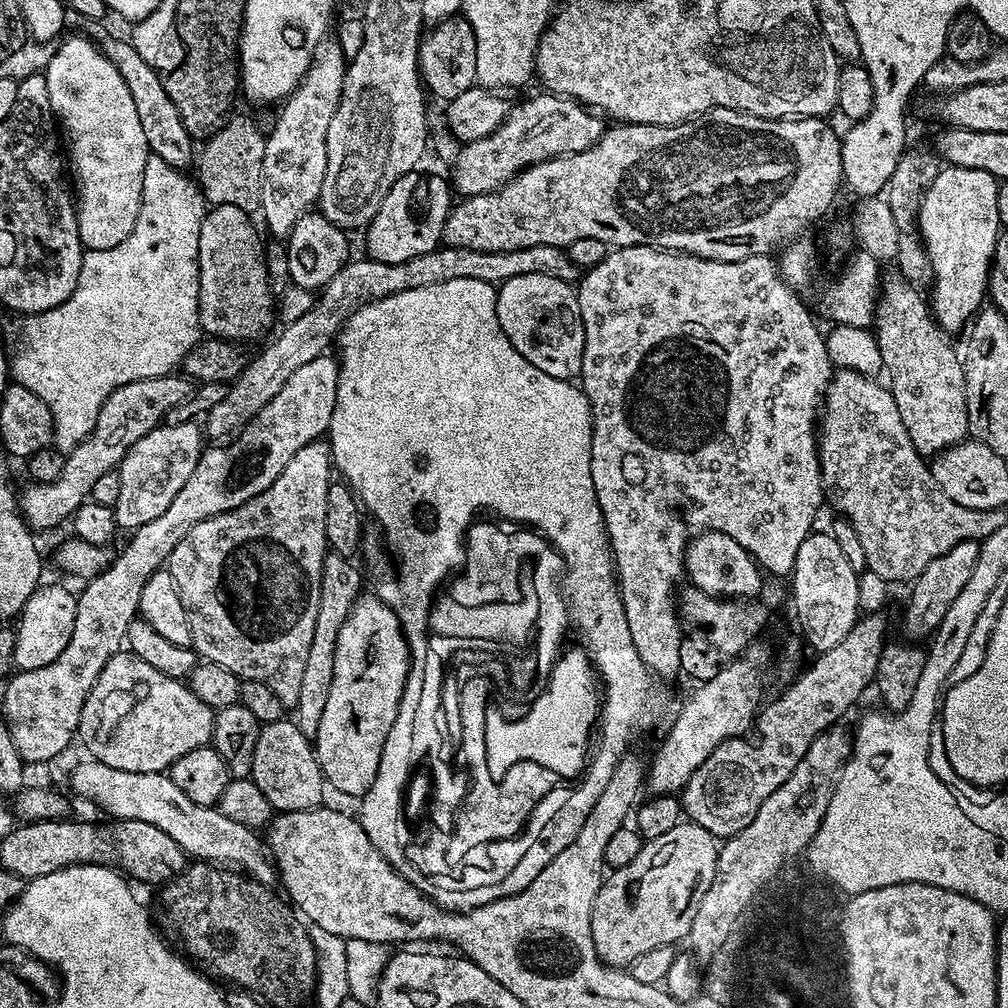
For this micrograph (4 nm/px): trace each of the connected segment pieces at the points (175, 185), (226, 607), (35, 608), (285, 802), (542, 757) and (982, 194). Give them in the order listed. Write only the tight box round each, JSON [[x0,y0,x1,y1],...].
[[4,155,206,454],[166,438,334,709],[12,582,76,672],[250,718,326,813],[488,646,602,778],[919,167,1002,334]]

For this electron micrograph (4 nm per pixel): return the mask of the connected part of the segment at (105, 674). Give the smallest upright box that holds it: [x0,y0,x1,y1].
[78,650,215,774]

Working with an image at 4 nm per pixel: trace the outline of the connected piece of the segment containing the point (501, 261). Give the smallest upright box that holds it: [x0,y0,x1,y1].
[202,244,582,442]

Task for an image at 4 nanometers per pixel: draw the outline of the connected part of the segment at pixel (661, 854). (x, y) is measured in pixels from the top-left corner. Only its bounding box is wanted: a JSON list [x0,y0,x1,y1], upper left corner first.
[592,822,717,970]

